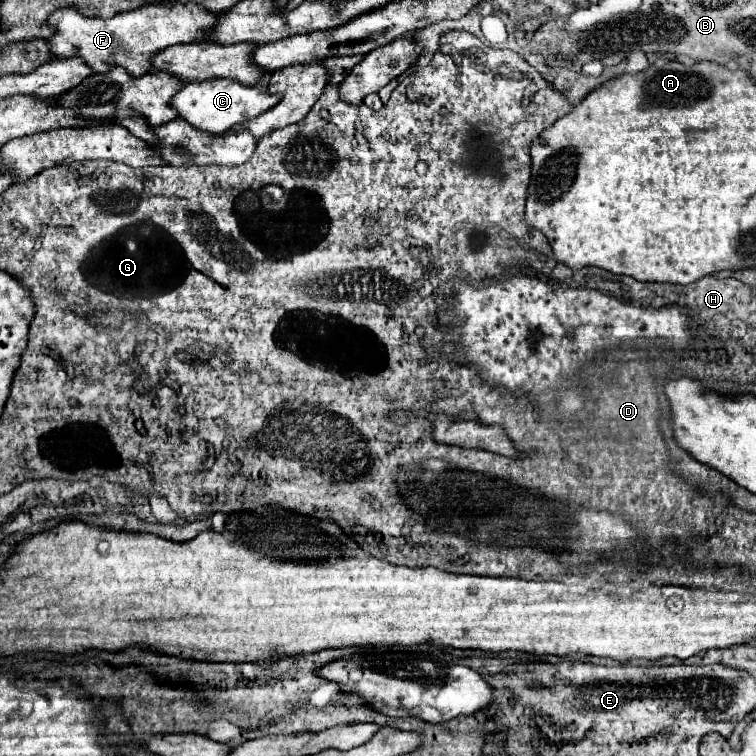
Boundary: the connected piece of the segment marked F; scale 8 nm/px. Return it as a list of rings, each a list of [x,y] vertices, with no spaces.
[[[158,3],[144,5],[134,11],[116,13],[112,19],[86,17],[76,9],[58,9],[48,21],[58,31],[48,39],[50,49],[56,57],[82,57],[96,71],[104,73],[112,67],[124,67],[132,77],[142,77],[152,69],[152,57],[172,45],[198,43],[218,25],[218,15],[198,3]]]

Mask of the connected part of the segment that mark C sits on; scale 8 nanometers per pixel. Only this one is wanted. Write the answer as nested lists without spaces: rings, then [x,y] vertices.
[[[212,79],[212,81],[204,81],[204,83],[188,83],[186,87],[182,87],[178,91],[178,95],[174,95],[172,107],[176,107],[180,111],[180,117],[186,119],[188,123],[192,123],[196,129],[204,129],[212,135],[218,135],[218,133],[232,129],[234,125],[240,125],[240,123],[268,111],[278,101],[280,101],[280,95],[264,93],[258,87],[250,87],[250,85],[238,83],[234,79]]]

